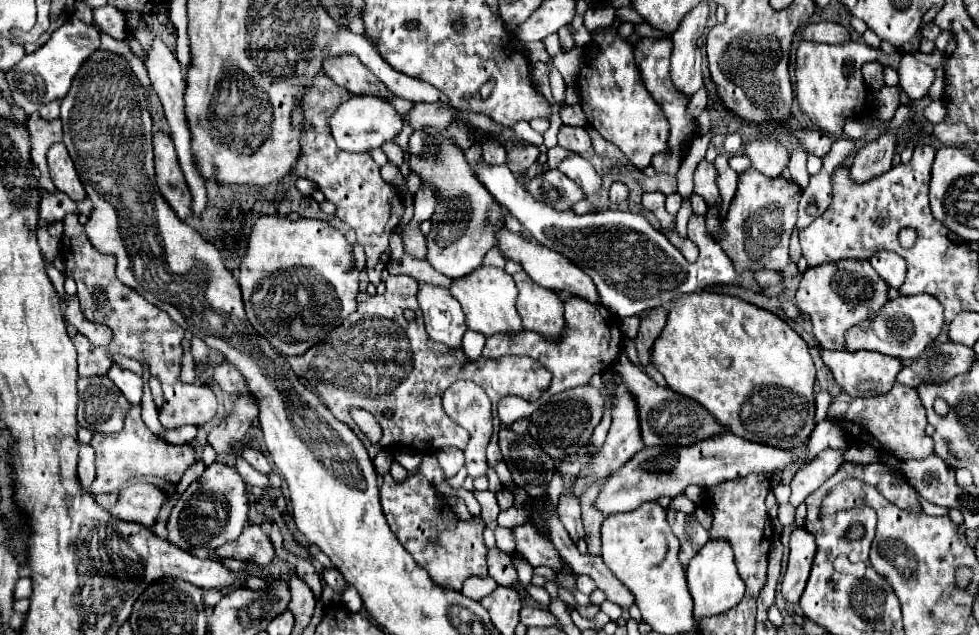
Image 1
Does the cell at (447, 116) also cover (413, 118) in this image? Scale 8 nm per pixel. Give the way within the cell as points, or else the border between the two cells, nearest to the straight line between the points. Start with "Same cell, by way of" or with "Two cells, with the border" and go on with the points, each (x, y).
Same cell, by way of (430, 117)

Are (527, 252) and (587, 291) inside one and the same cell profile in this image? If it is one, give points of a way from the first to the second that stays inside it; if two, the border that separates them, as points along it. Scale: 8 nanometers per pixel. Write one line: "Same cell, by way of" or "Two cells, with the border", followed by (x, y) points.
Same cell, by way of (557, 267)

